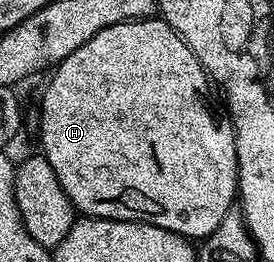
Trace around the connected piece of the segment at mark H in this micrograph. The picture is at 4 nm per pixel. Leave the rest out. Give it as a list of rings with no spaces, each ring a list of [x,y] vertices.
[[[154,18],[107,26],[107,30],[99,30],[95,38],[83,42],[83,46],[75,50],[75,54],[71,54],[62,64],[56,65],[49,78],[49,85],[41,96],[40,151],[47,158],[47,162],[51,162],[51,170],[55,170],[55,178],[59,178],[59,186],[63,186],[67,198],[78,213],[98,220],[138,220],[163,226],[163,230],[171,230],[193,242],[210,236],[215,226],[223,222],[223,218],[238,199],[235,130],[211,87],[209,77],[205,75],[204,66],[195,58],[195,54],[170,24],[166,24],[160,18]]]

